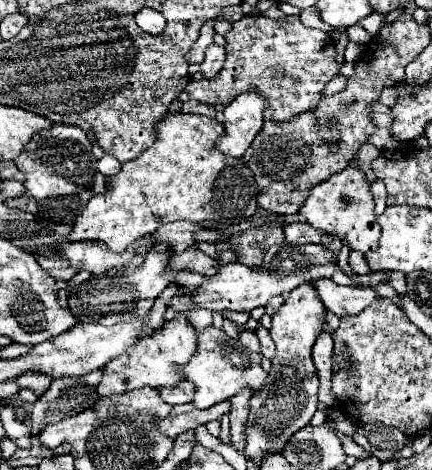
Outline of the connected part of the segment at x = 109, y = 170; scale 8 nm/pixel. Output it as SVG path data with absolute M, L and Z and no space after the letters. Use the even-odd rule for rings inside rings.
M105 154L105 158L101 158L101 160L97 162L97 168L99 168L105 176L113 176L113 174L119 172L121 164L119 164L115 158L111 158L109 154Z

